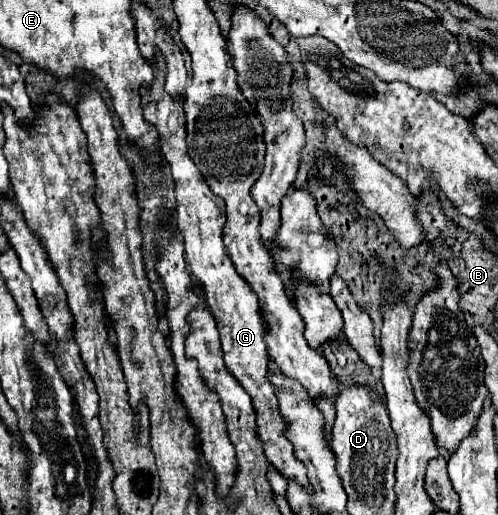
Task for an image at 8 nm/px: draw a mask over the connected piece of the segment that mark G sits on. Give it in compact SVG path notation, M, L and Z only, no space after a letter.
M158 58L158 70L154 84L150 86L148 94L142 94L142 106L144 106L144 118L156 126L160 134L160 150L164 158L170 164L172 178L176 182L176 222L178 230L184 236L186 244L186 264L190 274L202 284L204 298L208 304L210 314L216 320L218 332L220 332L220 342L222 342L222 352L224 352L224 364L230 370L232 376L242 384L242 388L248 392L252 398L252 406L258 416L258 436L264 442L264 452L272 466L286 478L298 482L304 490L312 492L312 486L306 478L306 468L304 464L294 456L294 448L290 440L286 438L288 422L282 418L282 412L278 410L278 398L274 394L274 386L268 378L270 368L270 354L266 346L266 322L260 314L258 298L250 290L250 286L236 274L224 244L222 244L222 228L226 222L226 212L224 212L224 202L222 198L214 196L212 190L206 186L202 174L194 166L194 162L188 156L184 138L186 138L186 124L184 124L184 110L182 110L182 98L172 98L164 90L164 62Z

